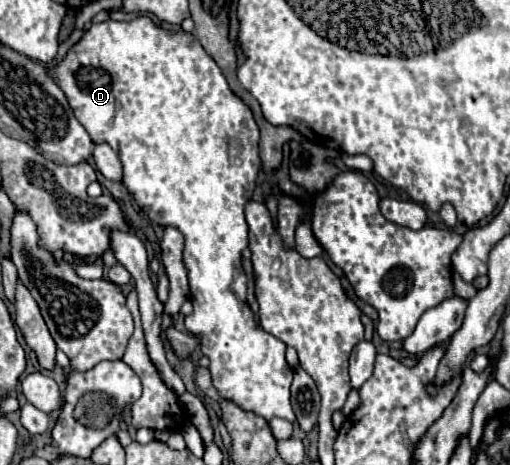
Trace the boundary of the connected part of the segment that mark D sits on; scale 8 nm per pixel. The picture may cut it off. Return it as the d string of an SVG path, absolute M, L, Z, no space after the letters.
M137 16L137 18L127 20L127 22L107 20L107 22L93 24L89 30L85 30L83 38L65 54L65 58L61 62L43 64L43 68L57 82L57 86L65 92L65 96L69 100L69 106L73 108L77 120L83 124L83 128L89 132L89 136L95 140L95 144L97 142L107 142L117 152L119 160L123 164L123 184L131 192L131 196L135 198L135 202L141 206L141 210L147 215L149 220L157 222L157 224L163 224L163 226L175 226L185 236L183 264L185 264L185 268L189 272L191 302L193 302L193 308L195 308L193 314L185 318L185 328L189 332L193 332L193 334L201 334L203 336L201 350L211 360L209 370L211 370L211 376L213 376L213 386L219 390L219 394L223 398L235 402L237 406L241 406L245 410L253 410L255 414L263 416L265 420L271 420L271 418L279 416L279 418L285 418L285 420L293 422L295 414L293 414L293 408L289 404L293 370L285 362L285 344L255 324L253 312L251 312L251 308L245 302L247 278L245 278L243 268L241 268L241 252L247 248L247 222L245 222L245 216L243 216L243 206L245 206L245 202L251 198L251 194L255 190L255 180L257 180L257 174L259 174L259 168L261 168L261 158L259 158L259 150L257 150L259 128L257 128L257 124L253 120L251 110L229 88L225 76L221 74L221 68L205 52L205 48L199 44L199 40L193 34L187 34L187 32L177 32L177 34L165 32L163 28L155 26L149 16Z

